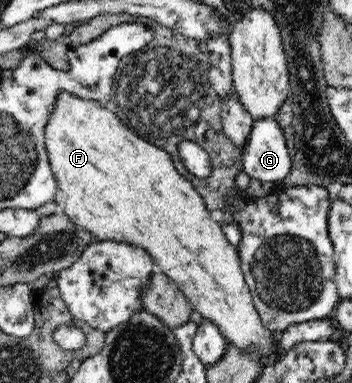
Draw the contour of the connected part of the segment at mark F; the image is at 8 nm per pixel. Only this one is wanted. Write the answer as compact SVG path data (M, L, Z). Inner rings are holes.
M66 91L57 97L56 107L46 122L45 148L56 179L54 200L58 211L66 214L77 228L94 234L99 240L126 242L144 248L155 263L155 269L176 283L202 317L218 326L227 342L244 352L258 352L260 358L276 353L279 334L262 324L240 267L237 246L226 239L218 216L207 210L194 185L178 174L170 154L138 137L98 101Z

